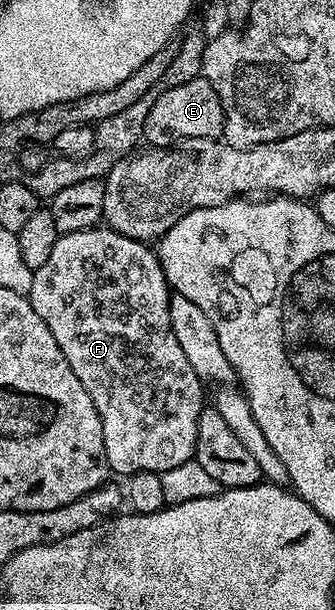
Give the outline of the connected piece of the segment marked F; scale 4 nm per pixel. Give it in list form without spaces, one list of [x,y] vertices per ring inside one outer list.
[[[107,227],[83,229],[73,233],[61,233],[60,238],[54,243],[46,263],[38,267],[32,274],[32,286],[26,295],[28,302],[38,311],[38,319],[50,327],[50,335],[54,335],[58,347],[62,347],[62,355],[66,355],[66,363],[74,367],[74,375],[82,382],[82,387],[90,391],[90,399],[94,399],[94,407],[98,407],[98,415],[102,419],[102,439],[106,443],[106,459],[109,470],[113,474],[124,473],[131,475],[138,471],[162,473],[172,467],[178,467],[194,457],[196,451],[196,435],[198,433],[198,419],[200,413],[206,408],[202,380],[190,367],[190,359],[182,352],[178,339],[174,339],[174,331],[170,325],[170,286],[162,267],[160,259],[145,242],[135,241],[126,235],[116,233]]]

